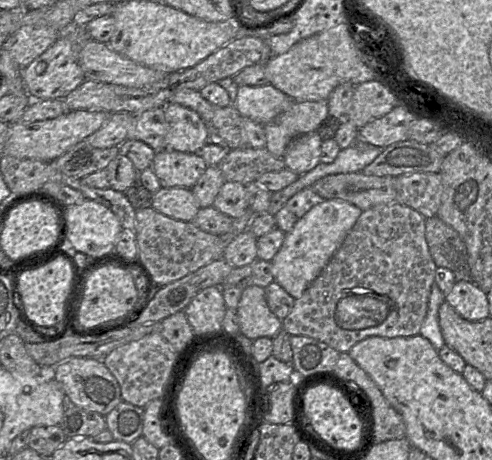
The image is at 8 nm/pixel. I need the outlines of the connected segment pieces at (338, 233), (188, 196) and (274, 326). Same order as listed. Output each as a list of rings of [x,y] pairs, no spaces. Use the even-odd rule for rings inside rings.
[[[341,199],[324,200],[312,207],[302,218],[297,220],[293,229],[286,233],[280,250],[272,259],[274,281],[283,287],[293,298],[300,298],[306,288],[318,277],[340,248],[362,212],[360,208]]]
[[[160,188],[152,197],[152,208],[177,221],[193,222],[201,209],[191,189]]]
[[[256,285],[246,287],[236,313],[241,333],[251,340],[260,337],[273,338],[283,329],[282,320],[268,306],[262,287]]]

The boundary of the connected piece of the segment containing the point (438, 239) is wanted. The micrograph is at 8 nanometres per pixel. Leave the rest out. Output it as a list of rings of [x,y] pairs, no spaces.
[[[435,215],[426,219],[425,238],[436,267],[451,270],[456,281],[471,281],[467,249],[457,231]]]

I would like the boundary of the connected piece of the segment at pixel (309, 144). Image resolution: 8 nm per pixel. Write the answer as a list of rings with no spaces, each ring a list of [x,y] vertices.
[[[317,132],[307,133],[294,139],[283,156],[286,168],[298,175],[311,171],[321,163],[322,142],[323,140]]]

